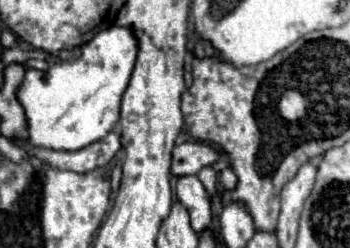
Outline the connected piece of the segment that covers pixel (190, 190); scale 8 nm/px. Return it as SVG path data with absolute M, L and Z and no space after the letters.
M182 176L182 178L178 178L176 196L178 196L178 202L188 210L194 232L206 230L210 226L210 222L212 222L210 198L208 198L206 188L198 180L198 176Z

